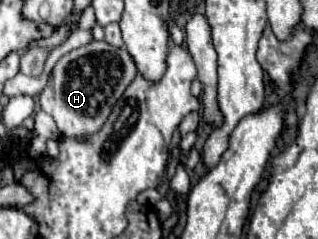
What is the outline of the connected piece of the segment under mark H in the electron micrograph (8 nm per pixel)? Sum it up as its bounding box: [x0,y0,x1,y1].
[40,41,136,135]

